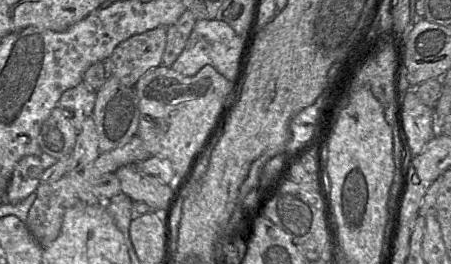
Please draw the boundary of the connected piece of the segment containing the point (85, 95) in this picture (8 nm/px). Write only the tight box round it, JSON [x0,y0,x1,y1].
[58,82,96,135]

